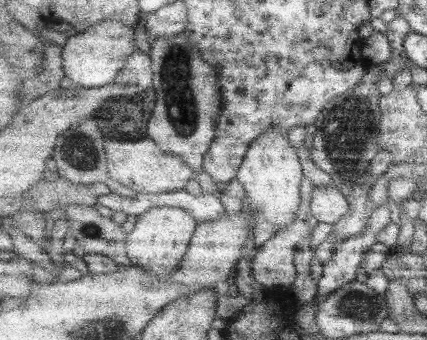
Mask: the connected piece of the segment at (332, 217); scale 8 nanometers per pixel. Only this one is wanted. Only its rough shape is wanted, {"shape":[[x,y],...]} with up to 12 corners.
{"shape":[[336,185],[315,189],[312,215],[335,225],[351,205]]}

